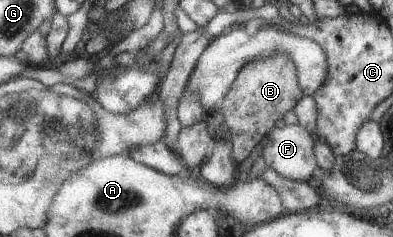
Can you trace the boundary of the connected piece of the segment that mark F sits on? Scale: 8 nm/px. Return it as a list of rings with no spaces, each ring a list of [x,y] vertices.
[[[298,123],[271,128],[261,150],[261,157],[281,177],[307,182],[315,169],[313,135]]]

